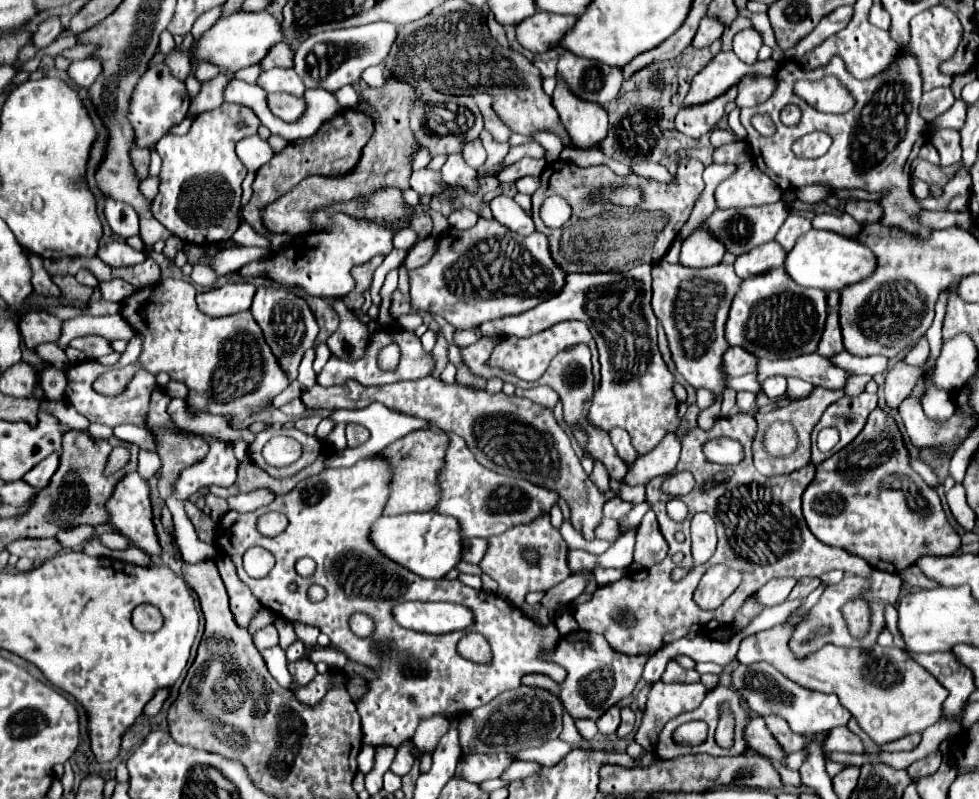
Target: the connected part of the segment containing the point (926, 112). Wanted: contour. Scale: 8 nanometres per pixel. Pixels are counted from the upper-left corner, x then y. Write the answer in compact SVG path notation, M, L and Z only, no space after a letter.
M939 87L926 92L920 102L920 116L930 122L940 116L948 106L954 104L954 94L950 87Z

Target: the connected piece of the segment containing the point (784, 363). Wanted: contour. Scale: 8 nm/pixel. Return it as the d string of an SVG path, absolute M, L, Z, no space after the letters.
M808 354L800 358L790 358L790 360L758 360L756 364L756 380L762 384L766 378L772 376L796 376L800 380L806 380L814 386L828 388L828 390L840 390L844 388L846 378L850 376L848 372L832 366L826 358L820 354Z

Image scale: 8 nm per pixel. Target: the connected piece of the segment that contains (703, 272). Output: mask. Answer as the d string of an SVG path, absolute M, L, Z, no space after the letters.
M660 260L652 268L652 308L666 332L676 370L692 388L708 388L718 396L718 402L712 408L702 410L698 416L698 426L702 430L710 430L714 420L720 416L720 400L724 392L720 364L722 354L728 348L724 340L724 322L740 282L742 280L736 276L734 268L726 264L716 264L710 268L686 268Z

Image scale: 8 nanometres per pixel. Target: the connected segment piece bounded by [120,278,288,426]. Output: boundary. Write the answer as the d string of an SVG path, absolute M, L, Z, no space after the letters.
M162 278L154 286L136 290L122 302L122 318L144 338L138 364L148 372L166 372L172 380L188 386L188 412L232 414L230 426L264 412L274 396L288 388L288 378L280 370L274 354L264 342L262 330L250 310L228 318L208 318L196 306L196 290L190 282Z

